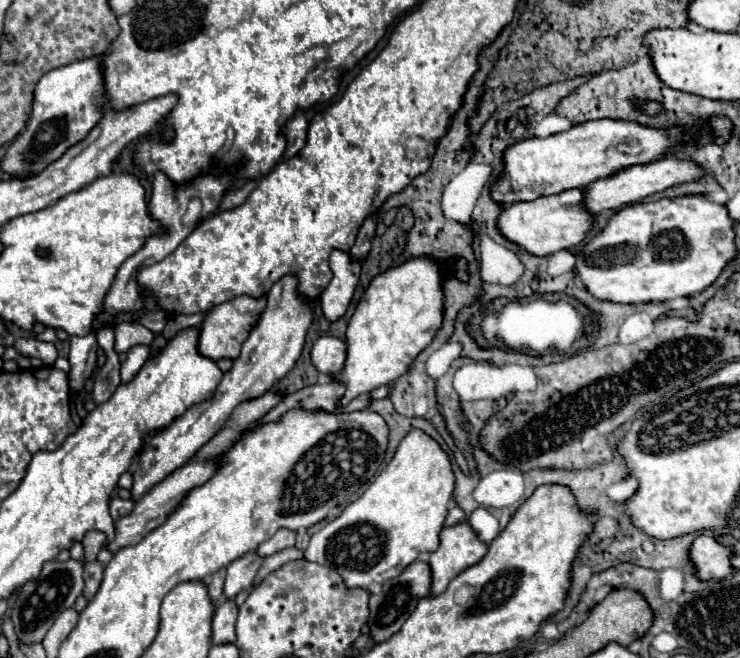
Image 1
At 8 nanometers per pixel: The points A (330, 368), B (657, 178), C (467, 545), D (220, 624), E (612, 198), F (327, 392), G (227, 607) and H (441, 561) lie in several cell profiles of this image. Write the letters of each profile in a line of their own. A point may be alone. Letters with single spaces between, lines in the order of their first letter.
A
B E
C H
D G
F

